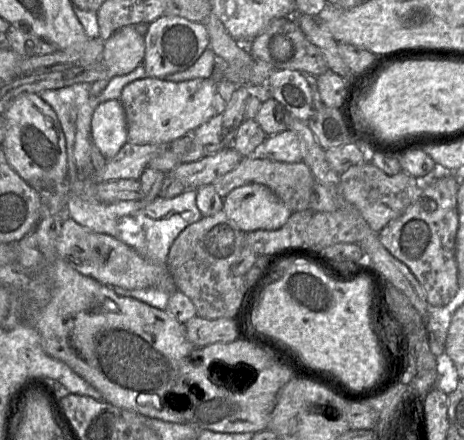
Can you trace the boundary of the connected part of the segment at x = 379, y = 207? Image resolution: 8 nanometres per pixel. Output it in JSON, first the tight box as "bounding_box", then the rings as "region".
{"bounding_box":[340,163,422,232],"region":[[[371,163],[350,167],[340,175],[341,193],[354,205],[371,229],[380,232],[390,221],[400,217],[421,194],[422,185],[416,178],[401,171],[389,176]]]}

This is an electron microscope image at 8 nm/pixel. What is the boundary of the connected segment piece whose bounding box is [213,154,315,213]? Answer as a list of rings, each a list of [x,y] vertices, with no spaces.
[[[261,155],[245,157],[238,166],[213,182],[213,186],[220,197],[226,197],[233,189],[258,183],[267,186],[272,192],[294,212],[310,208],[310,196],[315,184],[315,178],[309,167],[303,162],[285,163],[272,161]]]

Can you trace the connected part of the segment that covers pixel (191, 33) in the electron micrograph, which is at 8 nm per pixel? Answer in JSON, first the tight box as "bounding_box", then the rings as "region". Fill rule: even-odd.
{"bounding_box":[142,15,209,79],"region":[[[163,15],[148,25],[145,35],[145,54],[142,65],[149,78],[164,79],[167,75],[191,67],[209,48],[209,37],[202,22],[192,22],[182,17]]]}

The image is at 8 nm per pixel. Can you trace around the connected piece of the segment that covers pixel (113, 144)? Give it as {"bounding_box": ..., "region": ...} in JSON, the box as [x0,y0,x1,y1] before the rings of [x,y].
{"bounding_box":[91,100,128,160],"region":[[[109,100],[95,109],[91,120],[91,140],[108,160],[128,143],[126,115],[120,100]]]}

